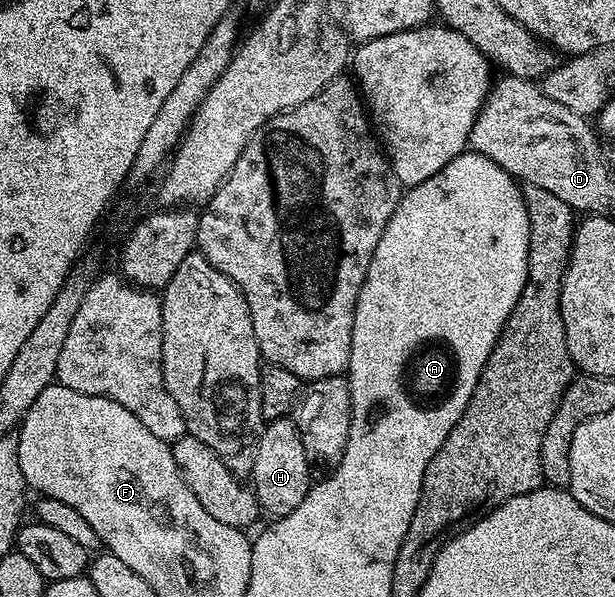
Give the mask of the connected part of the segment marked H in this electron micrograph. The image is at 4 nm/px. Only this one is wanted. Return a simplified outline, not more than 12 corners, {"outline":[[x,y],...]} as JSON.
{"outline":[[295,420],[267,422],[250,474],[269,518],[290,515],[314,477]]}

